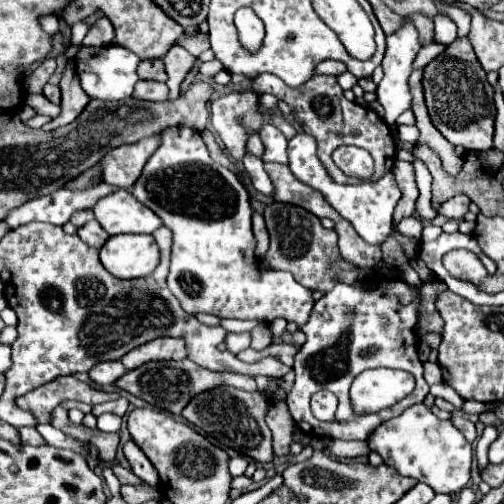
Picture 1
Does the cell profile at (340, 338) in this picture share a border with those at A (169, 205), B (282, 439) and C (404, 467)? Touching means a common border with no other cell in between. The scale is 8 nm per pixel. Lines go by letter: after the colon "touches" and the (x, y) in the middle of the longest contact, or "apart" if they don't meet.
A: touches (308, 317)
B: touches (290, 414)
C: touches (392, 418)

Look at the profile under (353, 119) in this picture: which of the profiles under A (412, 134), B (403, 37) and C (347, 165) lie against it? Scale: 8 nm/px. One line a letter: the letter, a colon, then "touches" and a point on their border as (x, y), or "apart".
A: touches (395, 138)
B: touches (385, 122)
C: touches (356, 146)

